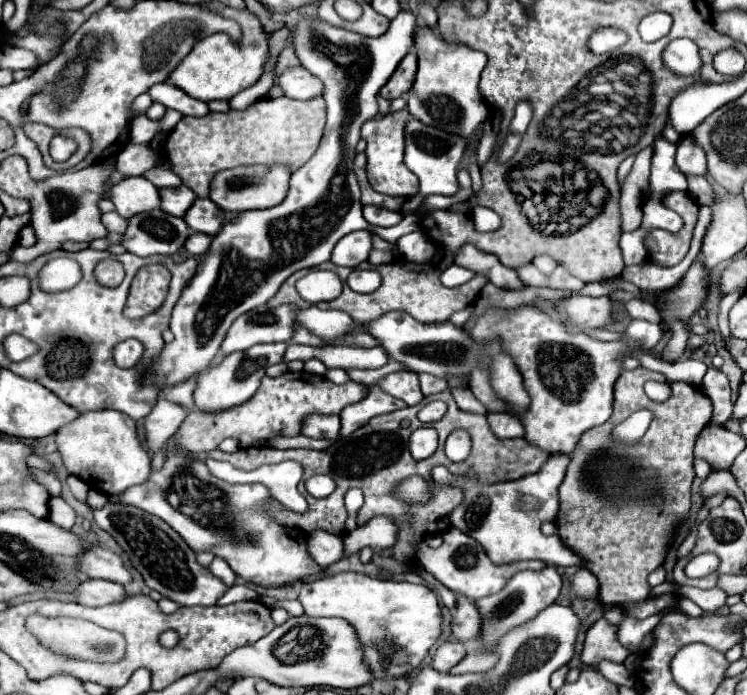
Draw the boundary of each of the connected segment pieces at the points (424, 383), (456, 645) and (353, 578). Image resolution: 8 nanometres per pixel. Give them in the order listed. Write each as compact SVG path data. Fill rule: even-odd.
M421 373L421 375L419 375L419 381L421 381L421 391L423 391L425 395L441 393L441 391L445 391L445 389L447 389L445 379L435 377L435 375L429 375L429 373Z
M459 641L441 643L435 657L433 657L431 667L439 673L447 673L451 667L455 667L459 661L463 661L465 655L467 655L467 651L465 651L463 643L459 643Z
M343 571L305 583L299 601L309 617L341 617L351 623L359 633L365 661L373 671L383 669L395 675L409 673L425 659L441 635L443 617L437 595L425 585L399 583ZM411 589L415 589L415 593Z

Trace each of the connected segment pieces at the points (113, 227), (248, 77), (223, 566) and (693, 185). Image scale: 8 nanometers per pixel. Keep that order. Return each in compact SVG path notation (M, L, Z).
M111 211L111 213L103 213L101 221L103 221L103 225L107 227L107 231L119 233L119 235L121 235L121 233L123 233L123 229L127 227L127 219L119 217L119 213L117 213L117 211Z
M219 1L209 3L211 9L223 13L225 17L237 19L241 25L241 39L233 41L227 33L215 33L205 39L201 39L193 51L181 61L181 65L175 69L175 73L169 75L169 83L183 89L187 95L201 99L201 101L213 101L213 99L231 99L241 89L251 87L263 73L263 63L267 55L267 39L263 35L263 29L259 25L259 19L249 9L231 9L221 5Z
M215 557L213 559L213 563L209 565L209 569L227 585L227 587L233 587L235 585L235 573L231 571L231 567L223 561L223 559L219 559L219 557Z
M687 177L689 181L689 195L699 205L709 205L713 201L713 189L705 181L705 177Z

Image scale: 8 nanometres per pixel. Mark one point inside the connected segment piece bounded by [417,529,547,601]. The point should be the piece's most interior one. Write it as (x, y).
(460, 564)

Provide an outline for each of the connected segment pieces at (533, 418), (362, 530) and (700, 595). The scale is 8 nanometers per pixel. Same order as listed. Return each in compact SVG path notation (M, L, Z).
M525 305L517 309L489 309L477 319L471 337L481 349L497 339L503 353L511 355L521 371L523 385L531 397L531 407L517 415L525 427L523 439L547 453L571 453L581 433L611 417L613 383L621 373L621 357L635 349L653 349L663 335L657 323L639 319L633 319L625 333L631 341L607 343L585 333L571 335L551 315L535 305Z
M375 517L367 525L357 527L355 531L349 531L343 535L345 545L345 557L359 553L363 547L373 549L385 549L395 543L395 525L389 517Z
M667 581L657 585L657 587L653 587L653 591L651 591L651 595L648 598L653 599L657 595L661 595L661 593L675 593L675 595L681 593L681 595L689 597L691 601L695 601L705 613L717 613L725 605L725 599L727 599L727 593L723 589L719 589L719 587L703 591L703 589L675 585L675 583L667 583Z

